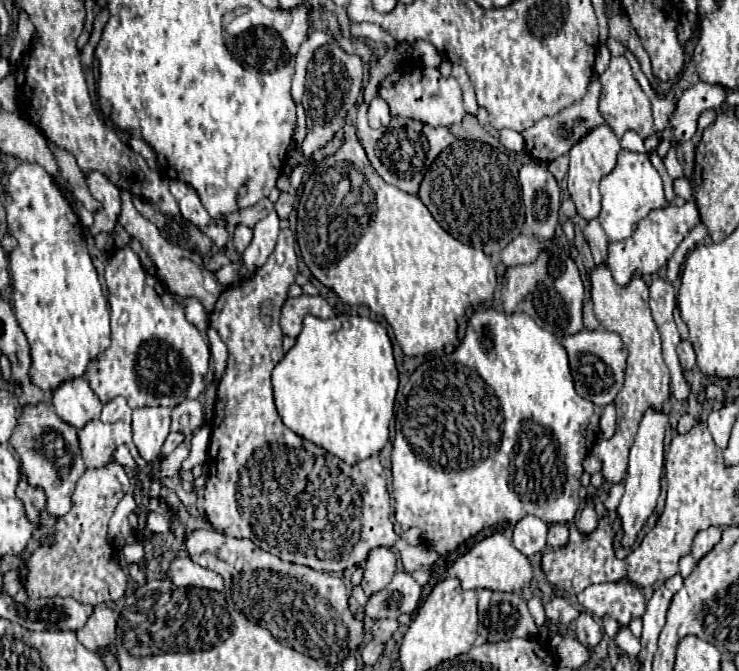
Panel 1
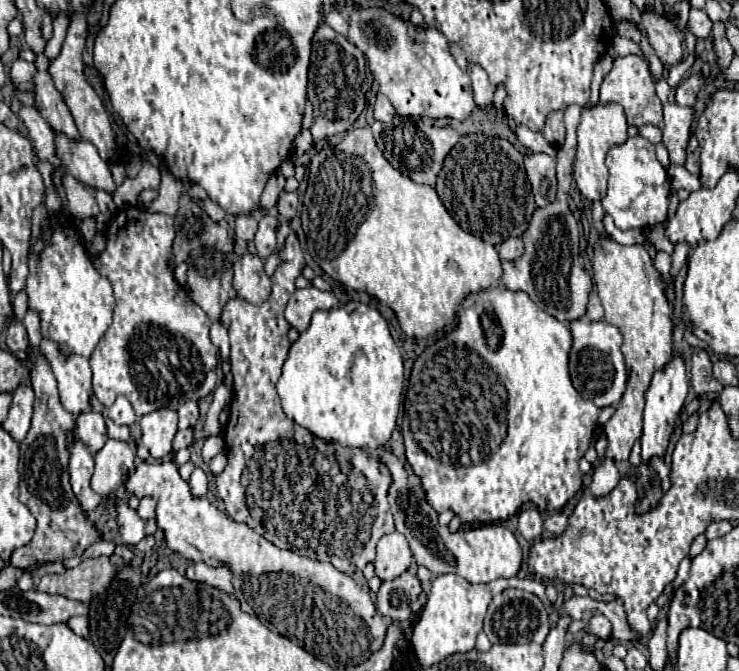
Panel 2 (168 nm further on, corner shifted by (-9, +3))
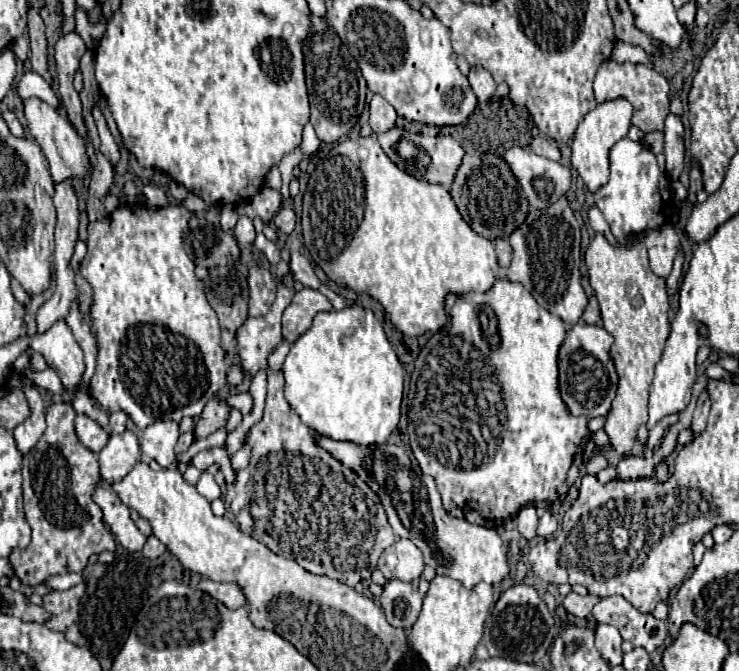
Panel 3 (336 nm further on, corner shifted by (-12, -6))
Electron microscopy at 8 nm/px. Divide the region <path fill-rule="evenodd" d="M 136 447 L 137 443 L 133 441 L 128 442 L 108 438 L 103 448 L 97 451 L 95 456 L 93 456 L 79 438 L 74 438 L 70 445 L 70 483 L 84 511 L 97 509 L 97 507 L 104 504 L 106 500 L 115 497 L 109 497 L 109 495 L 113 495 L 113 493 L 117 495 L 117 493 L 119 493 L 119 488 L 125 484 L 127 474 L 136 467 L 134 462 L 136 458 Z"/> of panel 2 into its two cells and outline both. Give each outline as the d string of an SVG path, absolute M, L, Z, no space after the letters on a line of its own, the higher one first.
M79 438L70 445L69 473L70 483L77 500L84 511L97 509L105 503L105 498L95 493L90 481L94 472L94 456Z
M108 438L103 448L94 456L94 472L90 484L95 493L105 500L117 495L125 484L127 474L133 470L137 443Z

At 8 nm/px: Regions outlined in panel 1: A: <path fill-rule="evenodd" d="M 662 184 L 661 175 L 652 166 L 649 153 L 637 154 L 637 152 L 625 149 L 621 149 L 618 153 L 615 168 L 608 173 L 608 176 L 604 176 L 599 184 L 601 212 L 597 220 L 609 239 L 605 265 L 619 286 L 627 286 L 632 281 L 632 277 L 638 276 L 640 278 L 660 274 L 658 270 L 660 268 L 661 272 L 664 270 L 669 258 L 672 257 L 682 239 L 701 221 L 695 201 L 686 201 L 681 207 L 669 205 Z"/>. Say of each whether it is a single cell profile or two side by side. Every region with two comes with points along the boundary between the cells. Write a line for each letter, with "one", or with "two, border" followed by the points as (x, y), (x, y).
A: two, border (669, 205), (652, 209), (625, 239), (609, 241)

